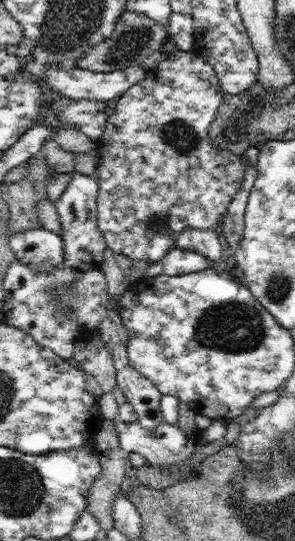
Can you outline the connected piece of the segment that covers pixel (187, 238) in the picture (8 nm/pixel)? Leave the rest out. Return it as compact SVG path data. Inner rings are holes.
M186 227L182 233L176 237L178 248L184 248L190 251L198 251L204 254L211 262L225 259L220 246L219 235L209 229L194 229Z

